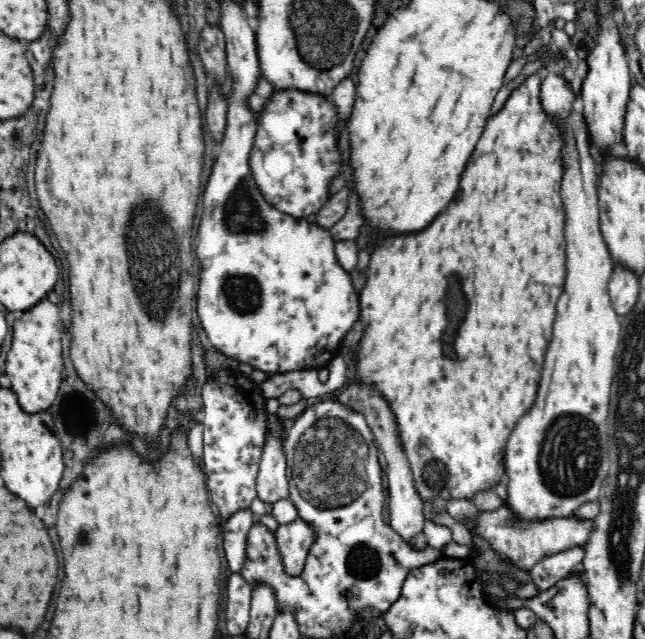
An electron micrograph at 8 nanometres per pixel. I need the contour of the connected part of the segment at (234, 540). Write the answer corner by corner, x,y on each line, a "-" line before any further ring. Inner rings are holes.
244,507
221,524
221,540
228,566
233,573
240,573
246,556
246,537
254,524
254,516
250,507

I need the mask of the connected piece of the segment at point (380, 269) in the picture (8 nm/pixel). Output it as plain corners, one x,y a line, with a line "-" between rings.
539,72
526,76
524,82
522,82
517,88
515,88
509,95
508,100
504,103
503,108
488,120
486,124
486,130
466,166
466,170
462,172
462,180
460,180
460,188
458,188
458,194
456,198
448,204
448,208
430,224
426,226
422,232
414,232
414,234
396,234
396,236
388,236
388,238
382,238
380,244
376,244
376,248
370,255
369,265
366,269
366,283
362,291
359,293
358,301
360,301
360,318
358,326
362,328
363,335
358,342
358,356
356,356
356,376
362,383
366,385
378,386
378,393
382,393
382,397
386,398
394,417
396,417
396,423
398,423
398,439
400,439
400,445
404,444
406,457
410,461
410,469
412,469
412,475
414,475
414,487
420,494
420,498
423,501
436,501
442,499
447,501
448,499
470,499
481,490
492,489
502,482
502,478
505,478
505,464
503,461
505,446
514,428
514,424
518,422
518,418
530,410
530,406
534,404
534,398
536,398
537,390
539,387
542,376
542,362
544,362
544,354
546,354
546,348
550,344
550,338
552,338
552,324
554,324
554,318
556,318
556,302
564,290
564,280
566,278
566,237
565,226
566,215
564,215
564,203
562,203
562,195
560,195
560,182
562,182
562,176
564,176
565,161
562,156
562,150
564,150
564,137
559,130
559,124
554,121
554,118
549,118
549,115
544,111
542,102
540,99
540,86
542,86
542,74

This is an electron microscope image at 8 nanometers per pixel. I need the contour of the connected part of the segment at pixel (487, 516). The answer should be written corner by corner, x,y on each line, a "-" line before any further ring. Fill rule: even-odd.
505,505
494,511
480,511
473,530
480,538
485,538
499,558
513,562
520,570
530,572
536,562
546,556
558,554
573,546
584,548
592,532
593,520
579,520
575,515
548,520
520,520

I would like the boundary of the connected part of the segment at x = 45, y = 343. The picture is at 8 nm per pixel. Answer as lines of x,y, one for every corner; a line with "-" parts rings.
50,300
38,302
32,310
22,314
20,322
14,324
14,340
6,358
6,374
12,380
12,390
18,394
18,402
26,412
47,410
54,402
62,382
62,322
58,306

